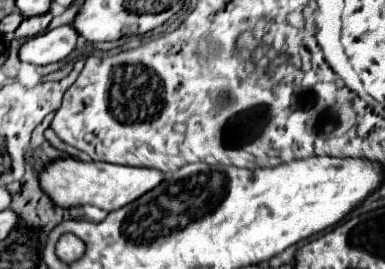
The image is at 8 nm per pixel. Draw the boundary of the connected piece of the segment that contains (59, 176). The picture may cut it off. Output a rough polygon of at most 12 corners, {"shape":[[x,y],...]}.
{"shape":[[58,159],[40,185],[60,207],[116,211],[160,185],[158,169]]}

